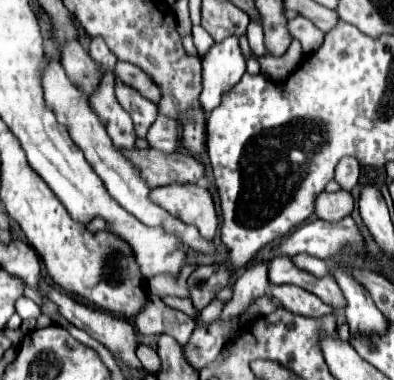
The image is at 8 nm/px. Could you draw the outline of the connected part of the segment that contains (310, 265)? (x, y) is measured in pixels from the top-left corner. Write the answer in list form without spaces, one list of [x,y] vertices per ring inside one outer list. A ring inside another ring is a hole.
[[[298,254],[298,256],[292,258],[292,262],[294,262],[298,268],[302,268],[302,270],[314,274],[314,276],[320,276],[320,278],[322,278],[322,276],[328,274],[328,264],[326,264],[326,260],[320,260],[320,258],[314,258],[314,256],[308,256],[308,254]]]

